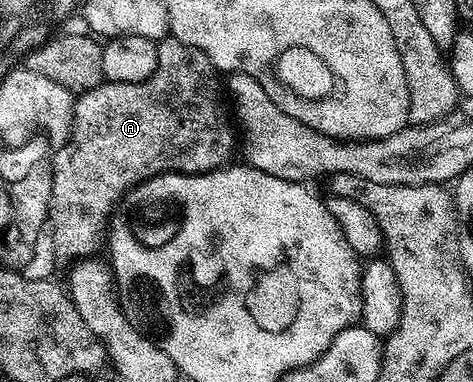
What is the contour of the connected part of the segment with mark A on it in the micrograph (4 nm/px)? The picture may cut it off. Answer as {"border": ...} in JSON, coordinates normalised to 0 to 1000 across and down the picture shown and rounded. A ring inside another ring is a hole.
{"border":[[[362,92],[347,99],[330,120],[334,134],[334,175],[317,207],[300,217],[249,217],[247,212],[220,212],[207,228],[184,233],[180,243],[167,246],[156,264],[156,314],[152,322],[152,359],[131,387],[116,393],[108,414],[110,427],[110,508],[101,534],[101,576],[106,607],[114,626],[118,670],[129,686],[146,683],[159,688],[171,678],[195,678],[203,662],[222,649],[224,623],[233,607],[233,581],[239,576],[237,555],[245,547],[245,534],[260,521],[268,505],[277,508],[288,487],[313,474],[321,463],[332,463],[345,453],[450,453],[455,442],[471,442],[493,419],[490,387],[501,387],[503,359],[495,346],[493,319],[486,314],[486,296],[474,288],[474,275],[463,264],[465,243],[469,254],[469,212],[461,199],[461,186],[444,165],[444,154],[419,123],[402,123],[385,113]]]}

